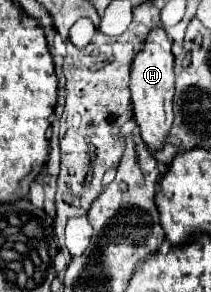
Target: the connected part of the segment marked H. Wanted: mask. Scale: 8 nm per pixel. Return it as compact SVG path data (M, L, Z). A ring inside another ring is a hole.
M164 28L150 30L144 40L142 50L134 56L130 68L130 90L134 116L140 126L140 134L150 150L158 150L164 144L164 136L168 134L174 114L172 114L172 96L174 96L174 54L172 40L164 32Z

